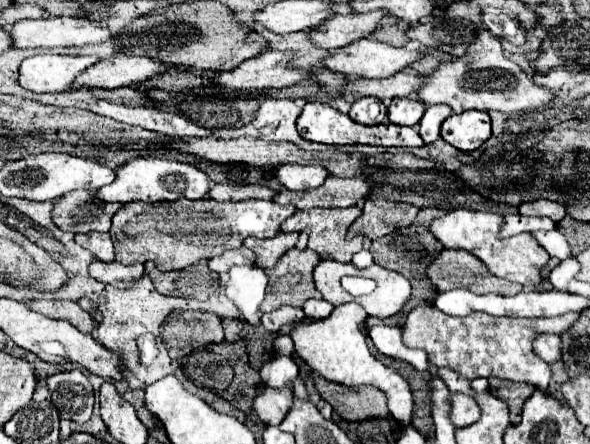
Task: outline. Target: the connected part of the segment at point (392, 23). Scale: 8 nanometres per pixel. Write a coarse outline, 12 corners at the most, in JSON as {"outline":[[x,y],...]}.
{"outline":[[396,16],[380,22],[372,38],[394,46],[410,42],[412,28]]}

